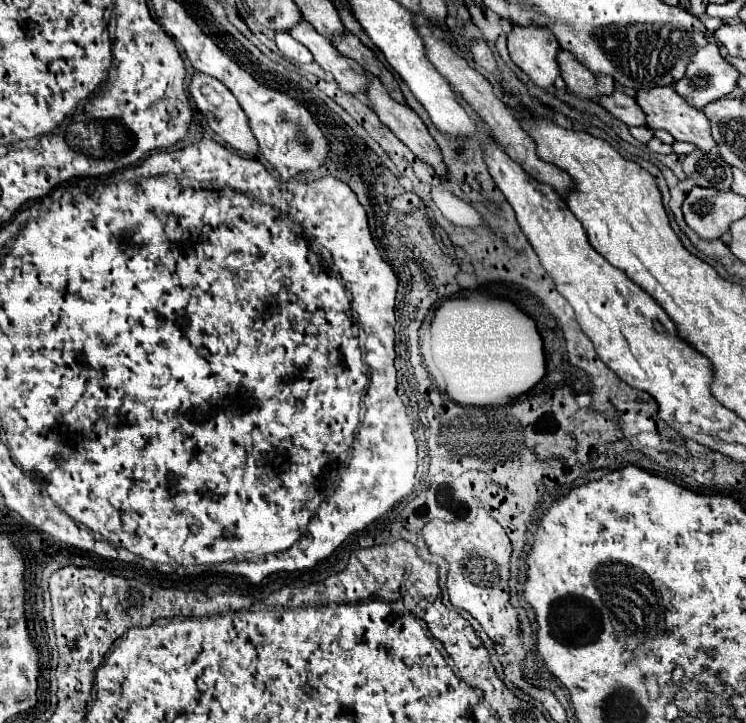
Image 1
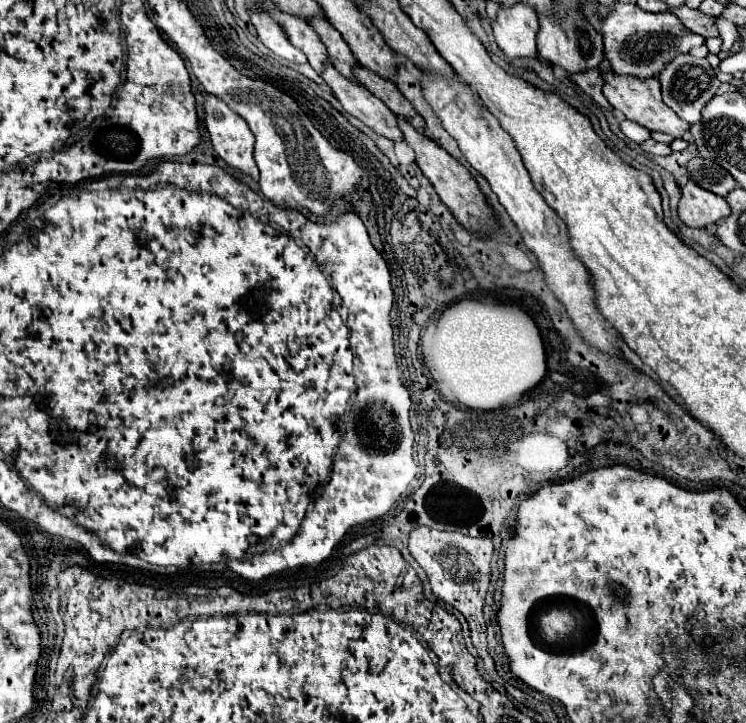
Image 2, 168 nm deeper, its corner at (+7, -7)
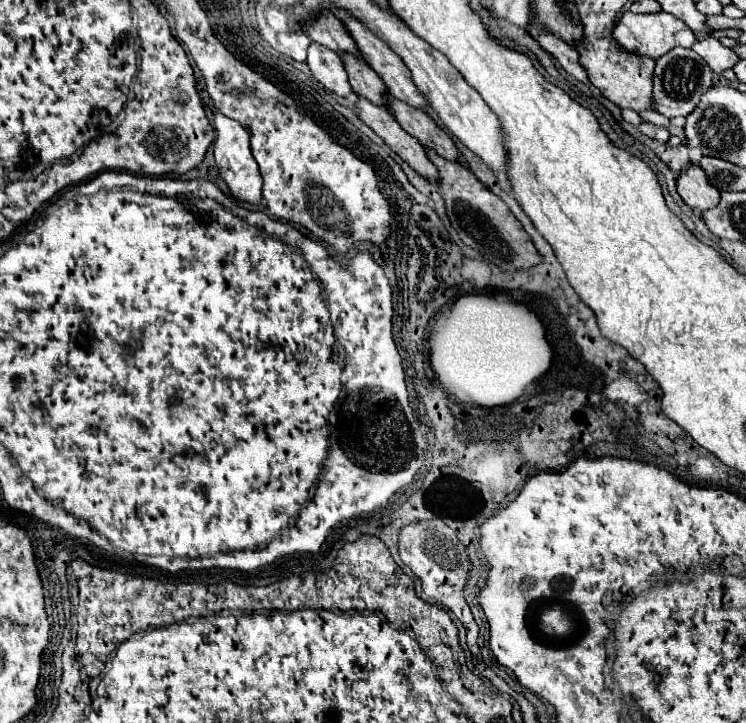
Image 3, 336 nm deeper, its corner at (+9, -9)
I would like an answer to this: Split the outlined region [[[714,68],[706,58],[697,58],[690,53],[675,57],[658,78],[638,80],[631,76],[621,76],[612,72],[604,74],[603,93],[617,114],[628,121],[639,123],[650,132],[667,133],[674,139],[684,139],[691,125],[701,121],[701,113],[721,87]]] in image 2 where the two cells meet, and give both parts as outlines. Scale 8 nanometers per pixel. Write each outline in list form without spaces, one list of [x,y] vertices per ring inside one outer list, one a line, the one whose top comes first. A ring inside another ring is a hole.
[[[685,53],[675,57],[669,65],[665,66],[664,72],[660,73],[658,80],[663,102],[686,123],[691,125],[699,123],[705,104],[718,95],[717,91],[722,83],[713,69],[706,58],[697,58],[690,53]]]
[[[612,72],[603,75],[605,85],[603,93],[607,101],[616,109],[617,114],[623,113],[621,117],[628,121],[639,123],[650,132],[667,133],[674,139],[684,139],[690,132],[691,124],[686,123],[678,117],[677,113],[665,105],[662,98],[661,85],[658,78],[649,80],[638,80],[631,76],[621,76]]]

